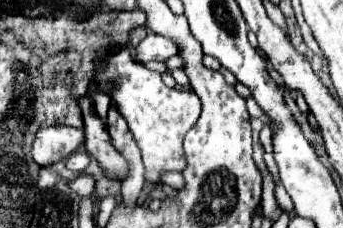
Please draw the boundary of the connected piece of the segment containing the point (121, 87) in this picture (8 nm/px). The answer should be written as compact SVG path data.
M117 47L117 51L109 51L109 55L105 55L105 63L97 65L97 83L113 83L113 103L117 103L119 113L129 123L129 129L143 153L145 179L149 179L155 185L159 181L159 173L163 169L165 171L183 171L183 167L185 167L183 135L195 125L195 121L201 115L201 101L197 99L197 93L193 89L165 87L165 83L161 81L161 75L157 71L147 69L141 63L135 63L131 59L127 47Z

